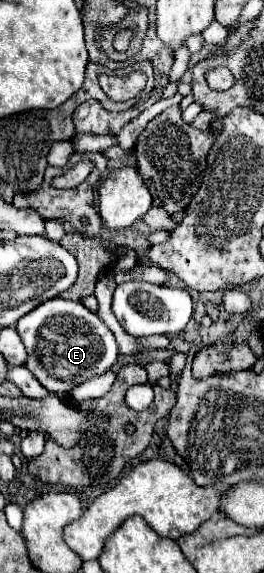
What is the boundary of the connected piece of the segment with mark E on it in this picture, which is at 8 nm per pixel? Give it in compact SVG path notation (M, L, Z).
M62 297L50 299L26 313L16 323L16 331L28 349L26 367L32 369L36 379L50 393L68 393L90 377L112 369L118 359L118 345L112 331L80 301L68 301Z

